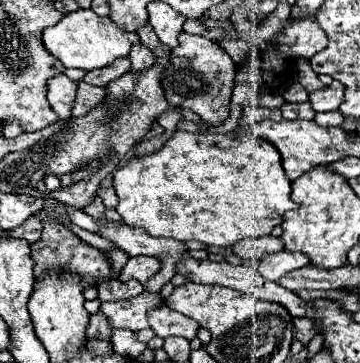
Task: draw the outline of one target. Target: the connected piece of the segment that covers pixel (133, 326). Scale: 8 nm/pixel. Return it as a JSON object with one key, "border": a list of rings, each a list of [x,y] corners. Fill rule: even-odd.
{"border":[[[145,291],[133,299],[115,301],[115,303],[101,303],[101,311],[109,317],[113,327],[123,327],[131,331],[141,331],[149,327],[147,313],[163,305],[161,293]]]}

